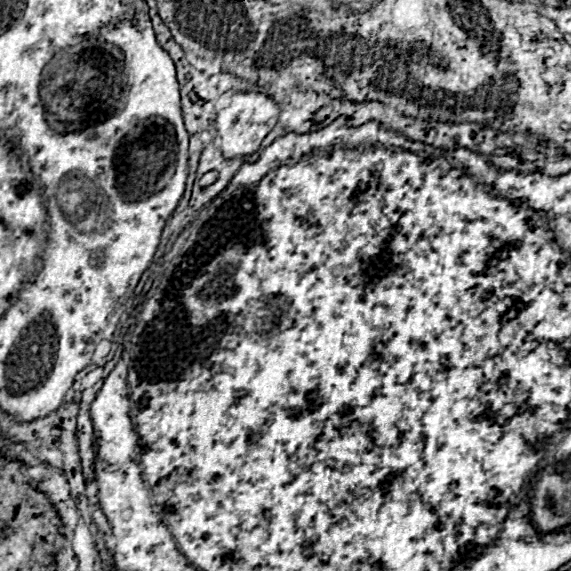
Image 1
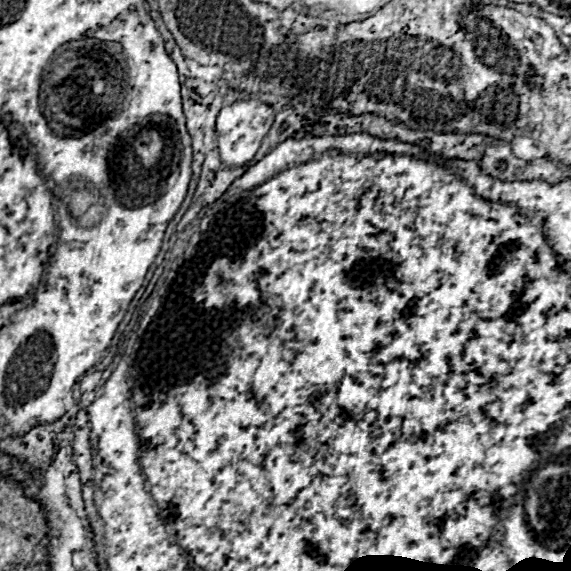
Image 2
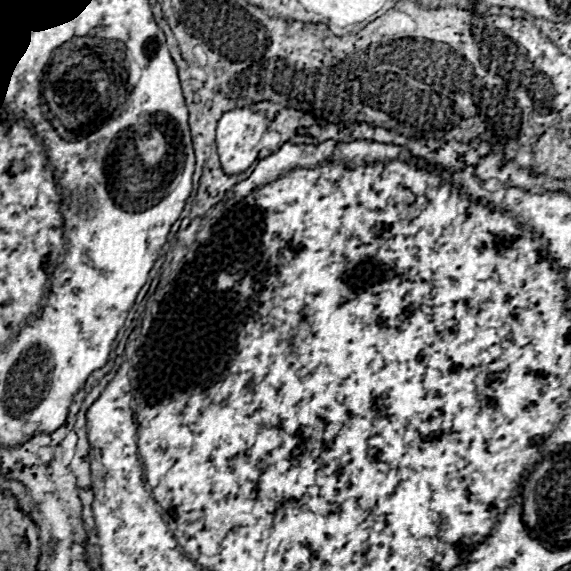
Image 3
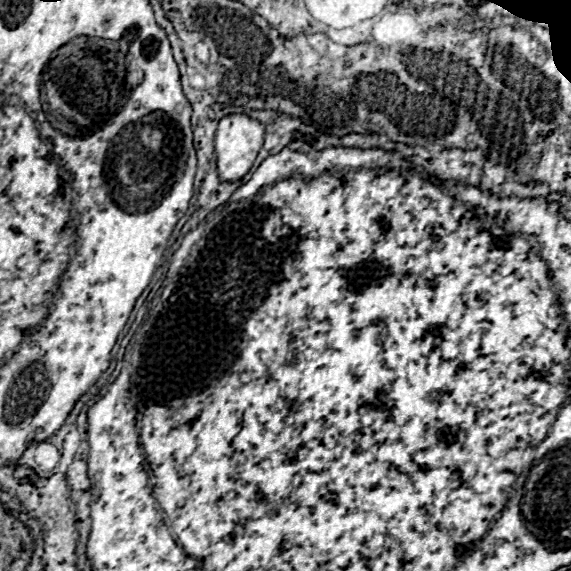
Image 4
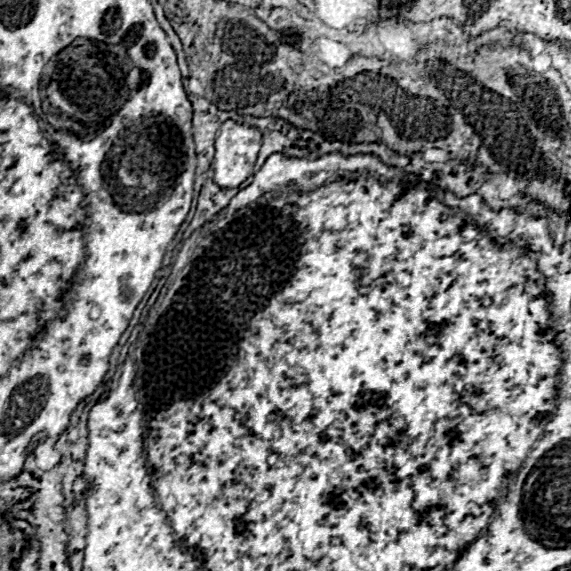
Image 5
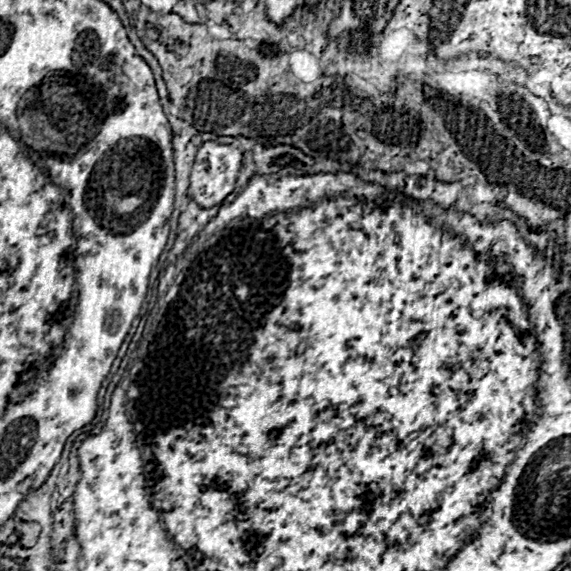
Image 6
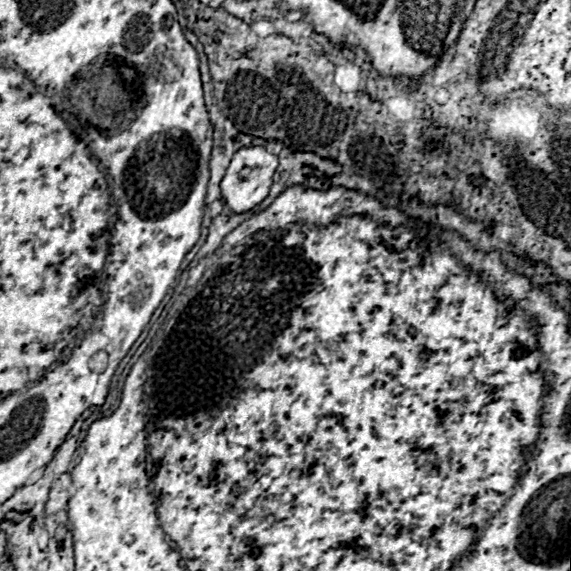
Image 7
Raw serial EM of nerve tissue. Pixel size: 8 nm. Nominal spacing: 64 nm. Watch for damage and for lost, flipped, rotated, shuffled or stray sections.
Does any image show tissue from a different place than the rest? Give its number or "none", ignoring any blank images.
none

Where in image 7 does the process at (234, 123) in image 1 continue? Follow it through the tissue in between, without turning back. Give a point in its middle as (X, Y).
(241, 194)

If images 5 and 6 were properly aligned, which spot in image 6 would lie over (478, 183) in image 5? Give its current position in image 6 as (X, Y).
(458, 184)

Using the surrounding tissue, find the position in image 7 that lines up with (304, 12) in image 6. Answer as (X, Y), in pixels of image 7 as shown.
(355, 22)

